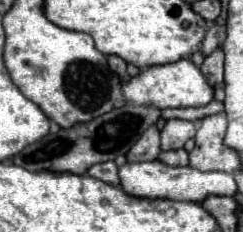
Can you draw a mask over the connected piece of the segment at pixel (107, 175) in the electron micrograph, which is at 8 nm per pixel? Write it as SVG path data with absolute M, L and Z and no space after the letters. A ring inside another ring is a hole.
M105 161L105 163L97 163L87 171L89 177L95 177L99 181L105 181L109 185L117 185L119 177L117 177L117 165L113 161Z

